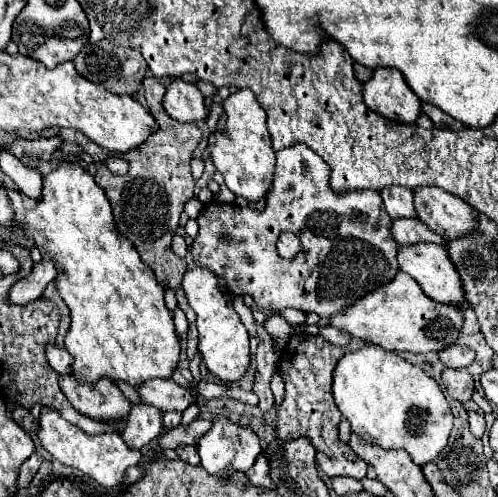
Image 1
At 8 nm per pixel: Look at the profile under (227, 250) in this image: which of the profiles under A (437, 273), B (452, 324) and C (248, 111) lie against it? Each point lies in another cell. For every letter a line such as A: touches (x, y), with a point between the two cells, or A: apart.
A: touches (397, 259)
B: touches (364, 295)
C: touches (273, 173)

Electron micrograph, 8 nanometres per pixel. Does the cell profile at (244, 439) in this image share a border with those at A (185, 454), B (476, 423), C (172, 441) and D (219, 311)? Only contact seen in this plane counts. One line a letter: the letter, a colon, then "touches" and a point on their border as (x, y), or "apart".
A: touches (198, 455)
B: apart
C: touches (205, 433)
D: apart

